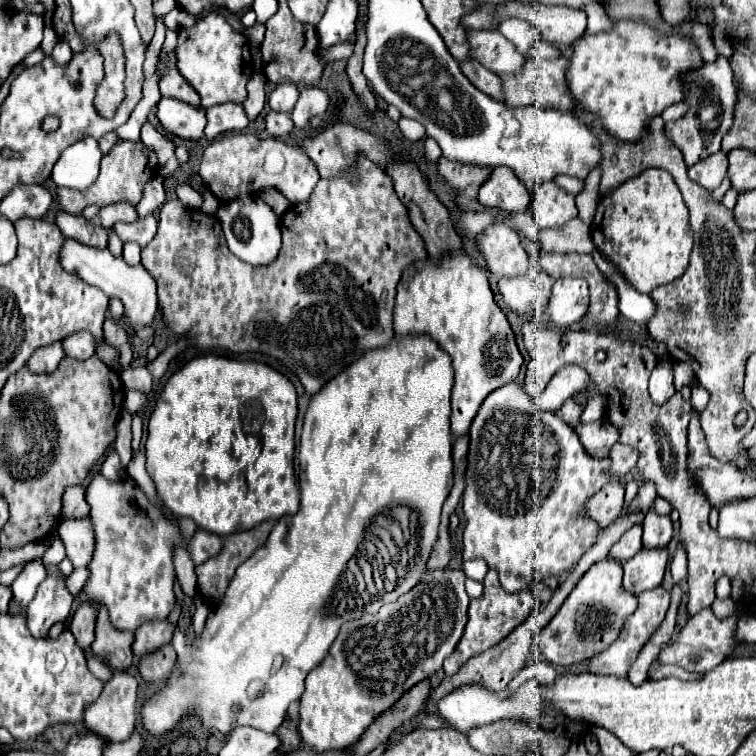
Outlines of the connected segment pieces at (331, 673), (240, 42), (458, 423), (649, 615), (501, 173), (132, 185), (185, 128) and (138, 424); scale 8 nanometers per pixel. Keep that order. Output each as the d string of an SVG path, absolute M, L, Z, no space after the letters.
M464 570L428 572L422 578L422 584L412 588L406 596L400 596L396 602L382 606L378 614L362 616L360 620L346 622L340 628L326 660L322 660L322 664L318 664L308 674L306 690L300 700L300 736L310 748L324 752L344 750L346 746L354 744L354 740L358 740L358 736L362 736L362 732L370 726L370 720L374 720L374 716L394 706L408 688L426 680L442 668L444 658L450 656L458 644L468 620L470 598L464 590L464 580Z
M208 14L192 28L178 32L176 64L180 74L200 94L202 108L210 108L224 102L244 102L246 82L252 76L252 56L248 40L232 30L232 26L218 14Z
M464 250L448 252L442 256L442 260L432 260L432 258L416 260L402 272L392 314L394 314L394 332L398 338L406 334L428 334L452 356L452 366L456 372L452 388L452 434L454 436L466 434L482 400L496 388L516 380L520 366L524 362L516 346L514 332L500 306L494 302L494 294L490 290L486 272L478 268L472 256Z
M662 586L638 594L638 608L636 608L636 612L626 620L626 628L622 630L620 640L616 640L606 652L602 652L602 654L590 658L588 662L584 662L584 664L590 668L590 672L612 672L614 676L626 678L626 676L628 676L626 672L628 672L630 664L638 658L642 646L650 640L650 636L652 636L652 634L660 628L660 624L664 622L666 612L668 612L668 606L670 606L670 594L668 594Z
M498 166L480 186L478 202L486 208L500 208L504 212L526 212L530 206L530 192L516 180L516 174L510 168Z
M116 142L114 148L102 158L100 164L100 174L94 180L94 184L80 192L80 190L70 190L70 188L56 188L54 192L54 204L74 216L80 216L82 210L90 204L98 204L98 206L106 206L106 204L114 204L114 202L130 202L130 204L138 204L144 184L148 180L152 180L152 170L156 170L158 166L158 158L156 152L152 148L146 148L142 142Z
M162 98L158 102L158 120L170 134L176 134L180 138L204 138L206 112L202 108L194 108L176 98Z
M132 415L132 450L133 452L137 452L139 450L139 446L142 440L143 435L143 427L142 420L137 415Z

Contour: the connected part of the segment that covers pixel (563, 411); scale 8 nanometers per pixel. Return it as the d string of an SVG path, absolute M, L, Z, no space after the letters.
M574 398L566 400L556 412L554 412L558 418L562 418L566 424L578 424L580 420L580 414L582 414L582 408L578 406L578 402Z

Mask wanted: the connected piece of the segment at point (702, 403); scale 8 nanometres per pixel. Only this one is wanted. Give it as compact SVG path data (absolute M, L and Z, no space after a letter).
M694 384L694 386L692 386L692 398L690 398L692 408L700 414L700 412L704 412L708 400L710 400L710 394L708 394L700 384Z

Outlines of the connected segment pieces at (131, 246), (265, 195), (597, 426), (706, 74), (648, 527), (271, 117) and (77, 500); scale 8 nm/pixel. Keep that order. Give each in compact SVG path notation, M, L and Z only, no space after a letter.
M126 242L123 244L122 257L130 266L140 264L140 246L136 242Z
M264 190L262 192L262 200L274 210L276 216L282 216L288 210L288 206L290 206L290 202L278 190Z
M606 420L578 424L574 430L580 438L580 444L586 448L586 452L598 460L608 456L610 446L618 442L618 430L610 428L610 424L606 424Z
M718 56L716 62L704 64L702 68L698 68L698 72L692 72L690 88L686 90L686 94L690 110L684 118L666 124L666 136L670 136L670 140L674 140L674 144L682 150L686 166L692 166L698 160L704 160L714 152L720 152L722 136L732 126L732 114L736 106L736 86L730 62L724 56Z
M650 510L644 518L644 546L646 548L666 548L672 540L672 520L670 516L660 516Z
M268 112L266 114L266 132L270 136L286 136L290 134L294 128L294 122L290 120L288 114L282 114L282 112Z
M76 485L74 488L68 488L62 498L62 520L68 518L84 518L88 516L88 502L86 502L86 488L82 485Z

